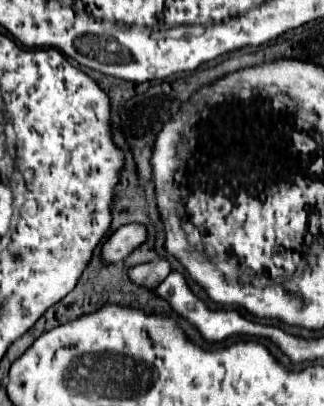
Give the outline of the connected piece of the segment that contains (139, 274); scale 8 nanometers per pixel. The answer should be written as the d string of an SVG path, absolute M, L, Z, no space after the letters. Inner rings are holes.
M153 260L153 262L147 262L147 264L131 268L129 270L129 278L139 286L155 288L167 278L169 272L171 272L169 260Z

